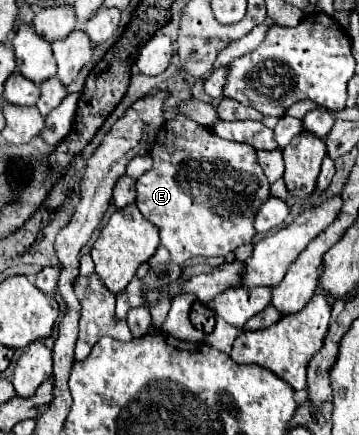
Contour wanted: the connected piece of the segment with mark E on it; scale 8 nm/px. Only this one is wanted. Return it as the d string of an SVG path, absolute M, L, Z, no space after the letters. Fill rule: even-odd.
M177 112L177 116L159 130L151 158L153 168L137 180L135 204L149 222L159 226L161 244L169 250L171 262L185 264L191 256L227 256L237 246L253 240L257 234L255 216L261 204L269 200L271 186L257 162L257 150L251 144L223 140L211 128Z

